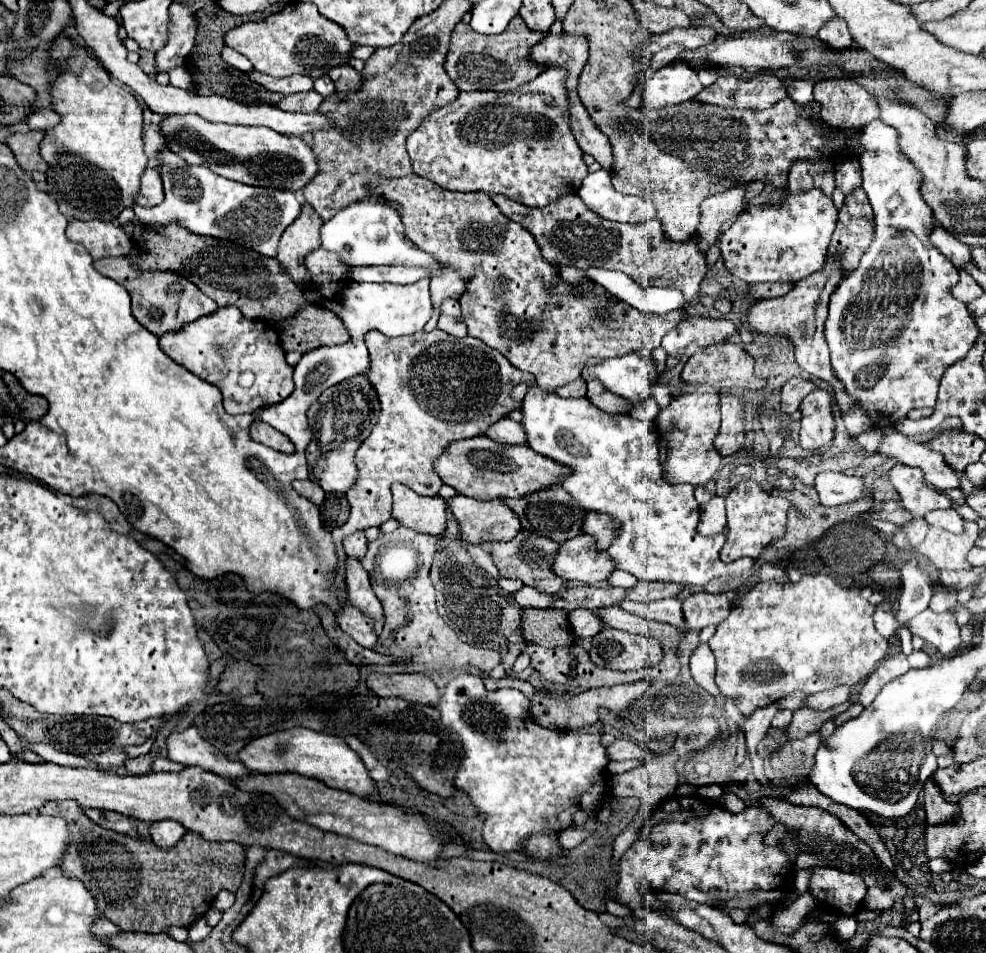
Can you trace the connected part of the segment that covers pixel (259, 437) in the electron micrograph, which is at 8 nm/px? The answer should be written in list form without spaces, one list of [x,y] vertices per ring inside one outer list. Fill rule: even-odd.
[[[254,422],[254,426],[250,428],[250,436],[256,440],[256,442],[260,442],[260,444],[264,444],[264,446],[268,446],[268,448],[274,448],[274,450],[278,450],[278,452],[284,452],[284,454],[294,454],[294,444],[292,444],[292,440],[288,440],[282,432],[278,432],[278,430],[274,430],[272,426],[268,426],[266,422]]]

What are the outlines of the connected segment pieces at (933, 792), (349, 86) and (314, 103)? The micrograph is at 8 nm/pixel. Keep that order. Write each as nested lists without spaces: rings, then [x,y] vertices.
[[[934,780],[926,782],[924,792],[926,792],[924,810],[926,810],[926,822],[928,824],[936,824],[936,822],[944,822],[948,818],[956,818],[958,806],[944,798],[944,794],[938,790]]]
[[[348,64],[334,68],[332,74],[330,74],[330,78],[332,78],[334,84],[336,84],[336,94],[340,94],[344,100],[346,100],[352,92],[360,90],[360,86],[362,86],[362,76],[360,76],[352,66],[348,66]]]
[[[310,90],[310,92],[300,92],[300,94],[290,94],[290,96],[284,96],[276,108],[280,110],[288,110],[288,112],[314,112],[320,108],[320,104],[324,102],[324,98]]]

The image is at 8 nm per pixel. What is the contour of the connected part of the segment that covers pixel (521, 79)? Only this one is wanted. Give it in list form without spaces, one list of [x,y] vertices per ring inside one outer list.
[[[514,16],[508,28],[498,36],[482,36],[474,32],[468,24],[460,22],[452,32],[452,42],[444,68],[460,90],[516,90],[518,86],[534,80],[542,70],[548,68],[548,64],[536,64],[530,58],[532,46],[536,46],[544,36],[546,34],[528,30],[520,16]]]

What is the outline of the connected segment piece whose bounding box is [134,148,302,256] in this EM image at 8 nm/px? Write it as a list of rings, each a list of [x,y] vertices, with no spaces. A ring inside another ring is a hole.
[[[168,148],[162,150],[160,160],[164,202],[154,208],[142,208],[138,204],[134,206],[134,214],[144,226],[176,222],[192,234],[232,240],[264,256],[276,256],[276,246],[282,230],[286,230],[302,212],[302,202],[292,190],[268,190],[216,176],[208,168],[182,162],[182,158]]]

